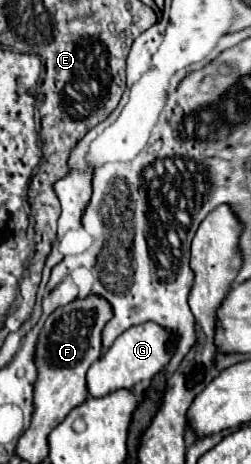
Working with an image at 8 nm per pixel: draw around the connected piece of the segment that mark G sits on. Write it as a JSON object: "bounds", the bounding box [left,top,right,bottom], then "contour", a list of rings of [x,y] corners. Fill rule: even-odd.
{"bounds":[87,322,171,398],"contour":[[[147,322],[143,326],[133,326],[131,330],[123,332],[113,346],[105,352],[103,358],[99,358],[89,370],[87,370],[87,392],[93,398],[103,398],[115,390],[135,390],[143,384],[149,384],[151,378],[163,370],[163,366],[171,358],[169,342],[171,334],[163,330],[161,326],[155,326],[153,322]]]}

